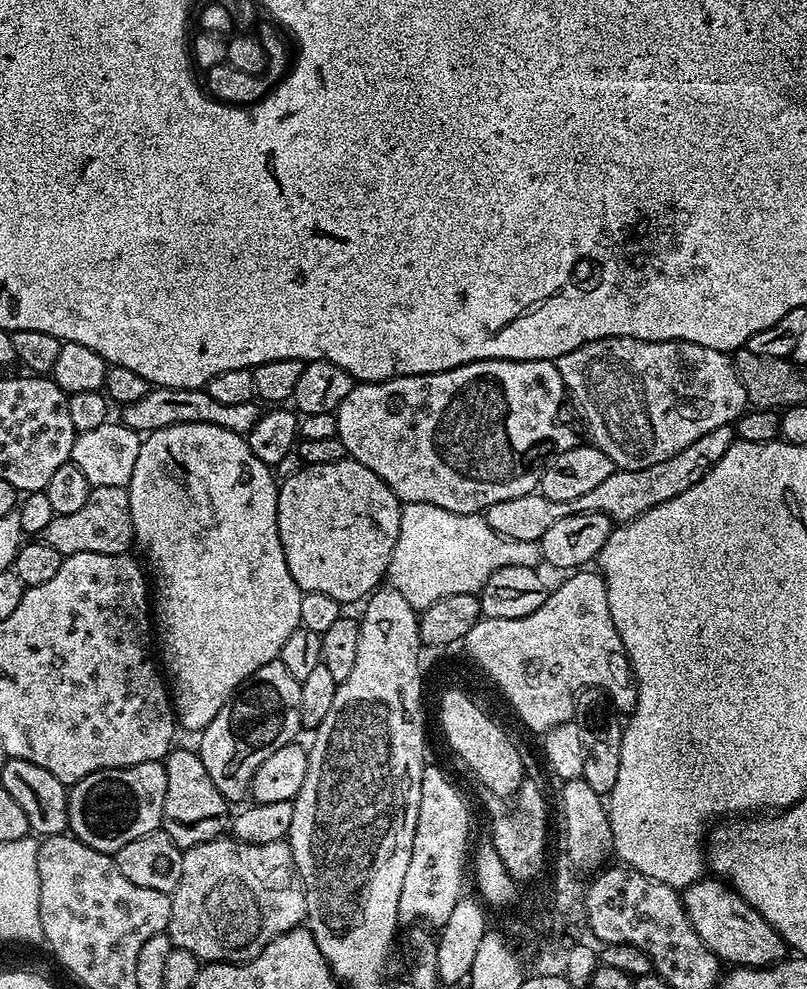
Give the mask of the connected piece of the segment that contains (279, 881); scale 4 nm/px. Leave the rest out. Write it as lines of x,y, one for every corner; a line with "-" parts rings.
225,834
210,842
183,849
182,878
171,892
172,909
166,929
173,948
190,950
202,962
244,964
252,960
274,938
291,928
301,927
304,915
304,893
298,883
287,840
247,844

